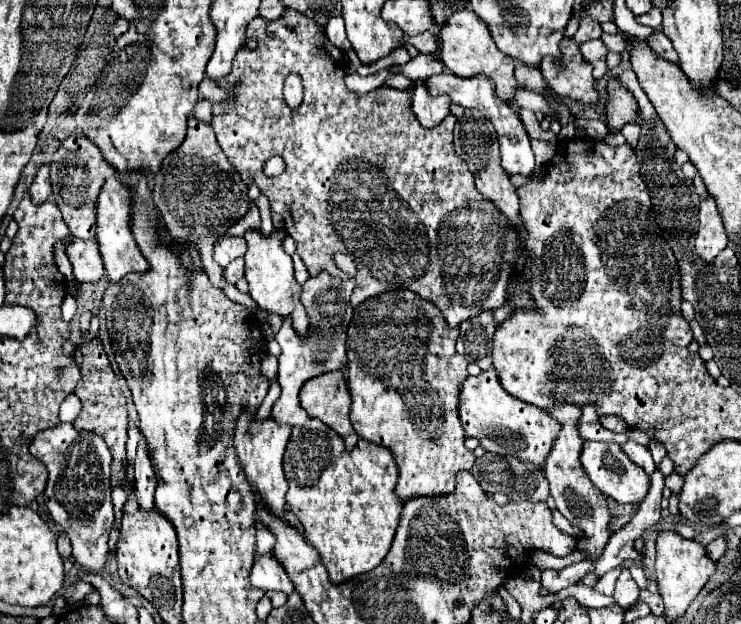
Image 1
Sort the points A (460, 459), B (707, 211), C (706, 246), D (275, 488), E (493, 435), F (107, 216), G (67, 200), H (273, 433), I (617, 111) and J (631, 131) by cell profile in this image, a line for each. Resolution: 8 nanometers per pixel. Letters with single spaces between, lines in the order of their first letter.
A
B C
D H
E
F
G
I
J

